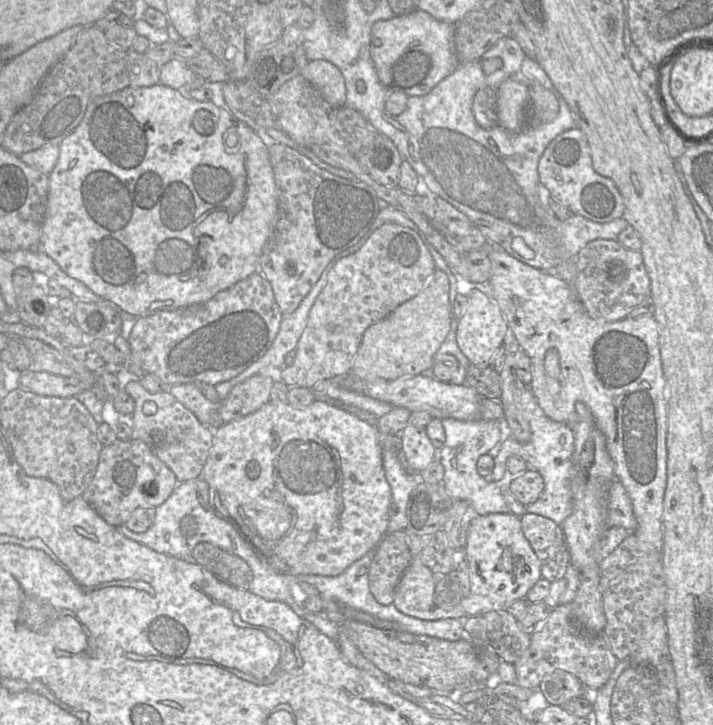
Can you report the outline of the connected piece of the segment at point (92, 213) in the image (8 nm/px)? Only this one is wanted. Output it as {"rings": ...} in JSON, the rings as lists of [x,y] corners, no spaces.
{"rings":[[[156,84],[150,87],[128,87],[92,100],[85,112],[79,125],[59,144],[60,153],[56,166],[49,175],[47,212],[40,236],[41,251],[51,257],[60,268],[70,277],[83,282],[95,294],[108,299],[122,308],[124,311],[135,316],[147,316],[151,313],[163,310],[174,310],[183,306],[188,306],[200,302],[205,302],[212,298],[216,293],[222,291],[239,280],[247,277],[253,272],[259,271],[259,258],[269,240],[277,219],[278,194],[274,179],[272,166],[270,163],[268,145],[257,135],[256,131],[245,123],[236,119],[227,109],[216,106],[210,101],[197,101],[188,95],[182,94],[178,89]]]}

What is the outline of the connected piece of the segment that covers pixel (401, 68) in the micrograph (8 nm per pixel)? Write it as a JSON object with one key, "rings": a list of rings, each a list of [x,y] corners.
{"rings":[[[415,9],[404,15],[395,15],[388,20],[379,20],[372,25],[370,57],[380,83],[388,91],[399,91],[408,97],[427,95],[440,81],[452,74],[460,65],[454,46],[455,26],[433,18],[428,13]]]}

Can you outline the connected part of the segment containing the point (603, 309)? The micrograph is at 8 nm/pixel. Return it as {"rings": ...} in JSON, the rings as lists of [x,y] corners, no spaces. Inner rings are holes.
{"rings":[[[596,239],[581,249],[575,258],[574,291],[587,313],[599,321],[627,318],[645,299],[651,297],[651,284],[640,250],[630,250],[617,240]]]}

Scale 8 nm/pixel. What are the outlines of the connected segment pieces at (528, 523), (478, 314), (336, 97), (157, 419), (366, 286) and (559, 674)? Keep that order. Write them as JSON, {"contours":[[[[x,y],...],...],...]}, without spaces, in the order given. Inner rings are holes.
{"contours":[[[[525,513],[520,517],[522,531],[541,562],[541,576],[550,583],[564,578],[570,564],[570,554],[560,525],[544,516]]],[[[477,288],[467,294],[464,313],[458,320],[456,341],[462,353],[470,364],[479,367],[489,367],[492,358],[509,336],[509,326],[499,306]]],[[[311,60],[300,73],[321,93],[332,106],[341,107],[346,103],[346,87],[340,70],[326,60]]],[[[132,380],[126,384],[124,391],[135,402],[134,411],[128,418],[132,428],[132,438],[140,439],[146,443],[151,452],[174,473],[179,483],[201,478],[213,443],[213,429],[203,425],[168,389],[151,393],[138,380]],[[146,401],[156,403],[157,411],[154,414],[145,415],[143,413],[142,408]]],[[[383,224],[382,226],[374,230],[358,251],[336,261],[334,266],[329,271],[325,286],[317,296],[314,304],[310,309],[307,324],[296,346],[295,360],[292,363],[292,365],[282,367],[282,369],[280,370],[280,380],[283,381],[288,387],[300,386],[311,388],[317,382],[320,382],[322,380],[339,379],[340,377],[343,377],[350,373],[353,360],[358,351],[365,330],[371,324],[384,319],[399,305],[410,300],[411,298],[416,296],[420,291],[422,291],[431,279],[431,277],[433,276],[435,270],[436,266],[434,264],[431,254],[421,241],[417,233],[415,233],[413,230],[398,224]]],[[[555,670],[545,675],[536,690],[542,691],[548,703],[556,706],[562,706],[573,698],[581,697],[587,691],[578,678],[563,670]]]]}

